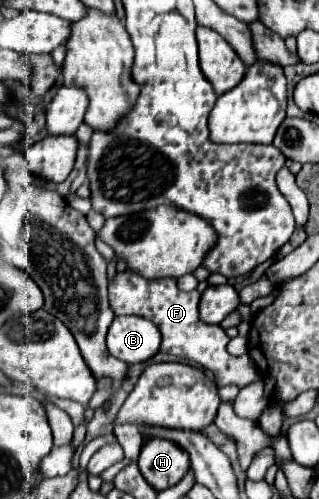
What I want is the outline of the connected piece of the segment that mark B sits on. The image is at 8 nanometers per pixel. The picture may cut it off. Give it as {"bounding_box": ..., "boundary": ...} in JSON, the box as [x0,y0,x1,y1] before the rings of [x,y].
{"bounding_box":[107,317,161,365],"boundary":[[[115,317],[107,333],[107,349],[127,365],[149,361],[161,345],[161,333],[143,317]]]}

